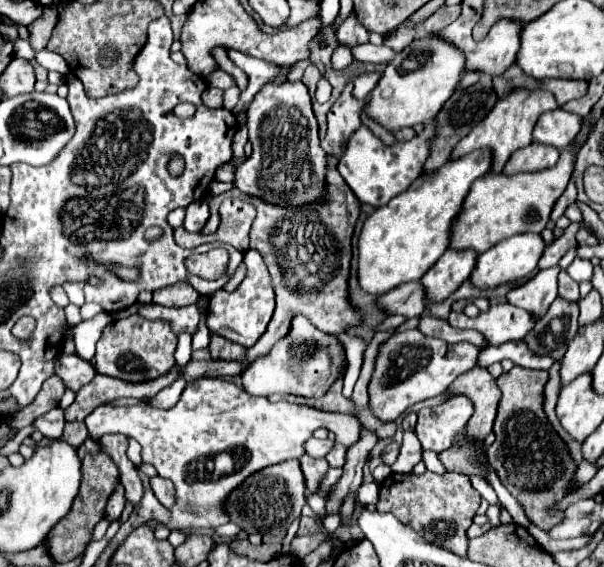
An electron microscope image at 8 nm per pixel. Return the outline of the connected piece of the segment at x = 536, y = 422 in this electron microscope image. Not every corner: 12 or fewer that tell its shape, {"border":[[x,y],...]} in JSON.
{"border":[[547,371],[497,379],[487,459],[543,531],[581,487],[543,411]]}

